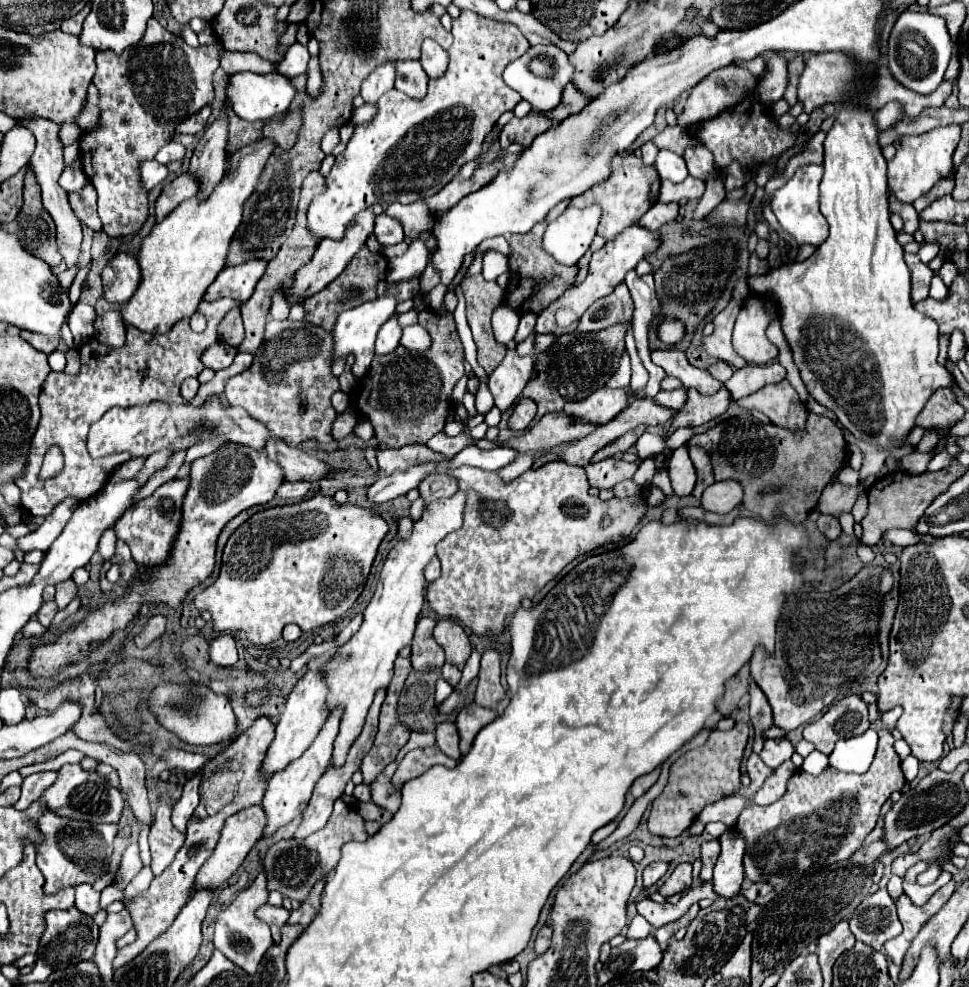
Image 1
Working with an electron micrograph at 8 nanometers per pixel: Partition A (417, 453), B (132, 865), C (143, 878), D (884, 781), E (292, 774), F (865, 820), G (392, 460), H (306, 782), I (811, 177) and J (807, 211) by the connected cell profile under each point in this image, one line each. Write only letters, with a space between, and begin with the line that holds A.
A G
B
C
D F
E H
I J

